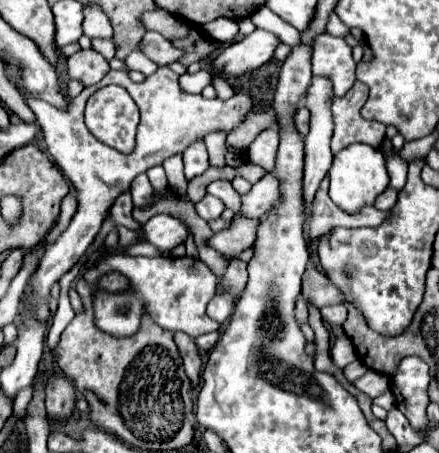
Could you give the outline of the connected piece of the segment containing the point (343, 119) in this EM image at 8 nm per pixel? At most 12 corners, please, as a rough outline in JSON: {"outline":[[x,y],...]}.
{"outline":[[367,92],[333,96],[333,156],[361,142],[381,148],[385,126],[359,110]]}

